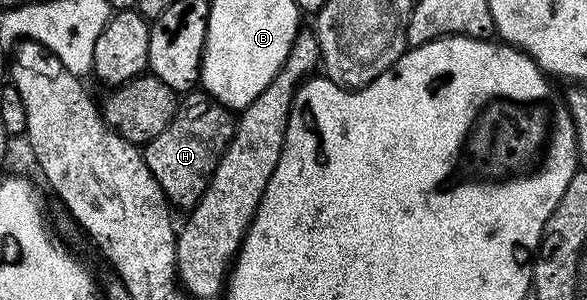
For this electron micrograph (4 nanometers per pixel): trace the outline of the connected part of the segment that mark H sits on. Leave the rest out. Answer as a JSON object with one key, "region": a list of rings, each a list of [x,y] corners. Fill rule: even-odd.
{"region":[[[193,90],[179,101],[170,126],[142,148],[146,166],[150,174],[154,174],[169,205],[191,210],[200,201],[235,133],[233,113],[207,92]]]}

